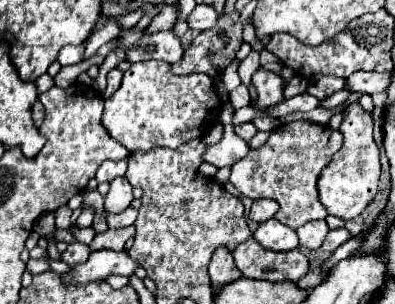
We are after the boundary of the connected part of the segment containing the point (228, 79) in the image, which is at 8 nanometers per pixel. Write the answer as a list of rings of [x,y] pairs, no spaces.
[[[235,58],[231,64],[229,64],[225,71],[223,72],[223,84],[225,86],[225,94],[229,95],[229,93],[235,89],[235,87],[239,86],[241,84],[241,80],[239,78],[239,75],[237,73],[237,69],[239,66],[240,61]]]

